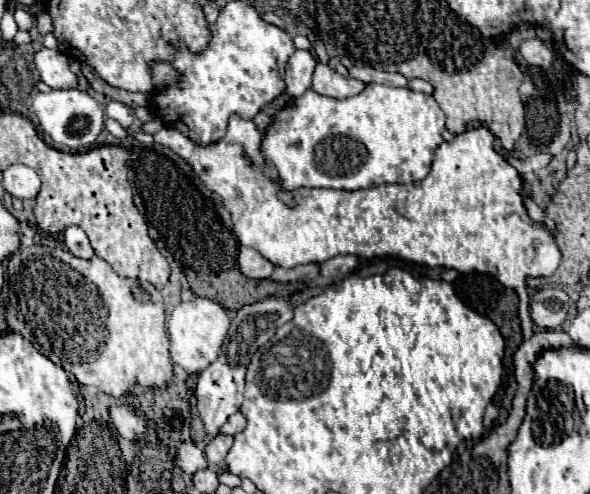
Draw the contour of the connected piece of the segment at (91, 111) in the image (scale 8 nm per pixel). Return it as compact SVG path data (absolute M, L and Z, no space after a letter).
M60 88L60 90L48 90L44 94L38 92L32 106L42 126L42 132L48 134L56 144L64 144L72 150L94 144L104 128L102 106L86 90L80 88L64 88L64 90Z

